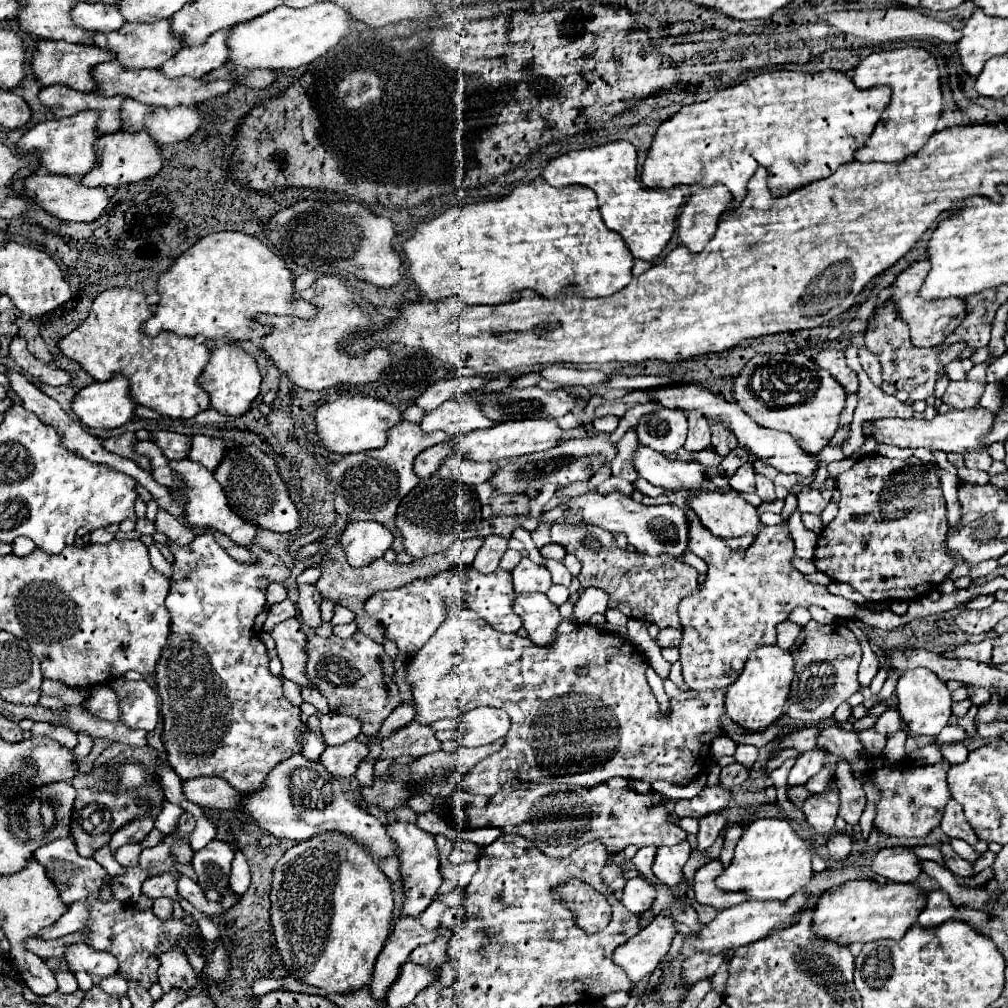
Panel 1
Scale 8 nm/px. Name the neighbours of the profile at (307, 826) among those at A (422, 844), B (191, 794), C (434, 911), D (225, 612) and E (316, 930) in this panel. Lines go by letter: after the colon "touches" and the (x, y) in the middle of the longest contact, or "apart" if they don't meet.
A: touches (394, 841)
B: touches (239, 802)
C: apart
D: touches (268, 772)
E: touches (343, 833)

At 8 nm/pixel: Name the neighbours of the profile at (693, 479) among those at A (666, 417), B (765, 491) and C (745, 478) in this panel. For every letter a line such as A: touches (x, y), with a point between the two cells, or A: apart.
A: touches (653, 449)
B: apart
C: apart

